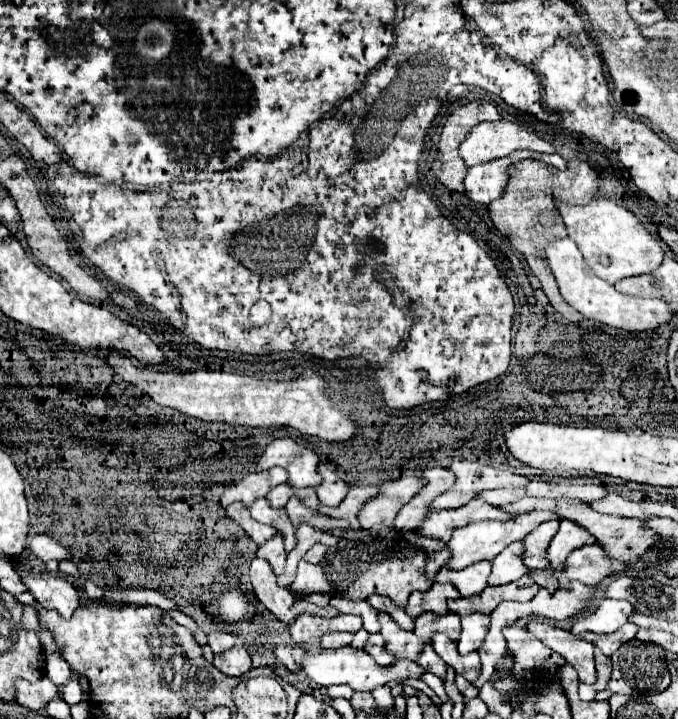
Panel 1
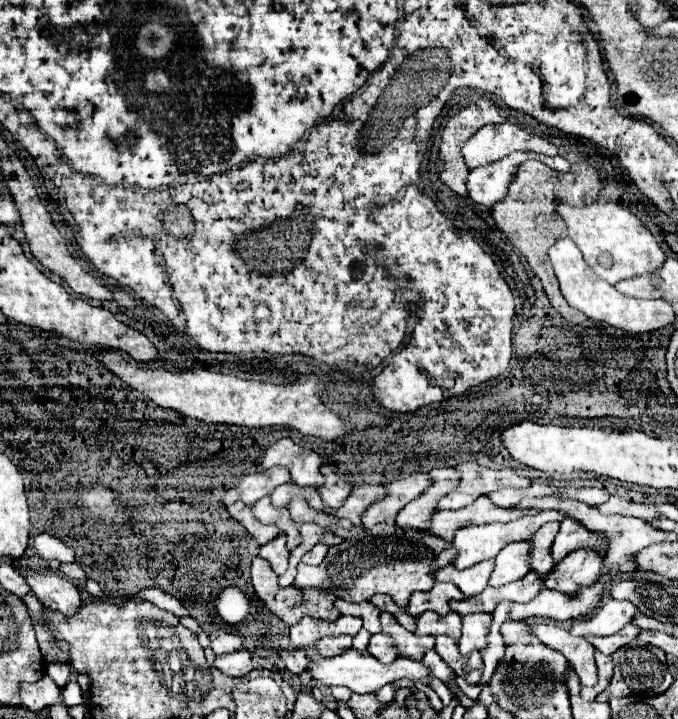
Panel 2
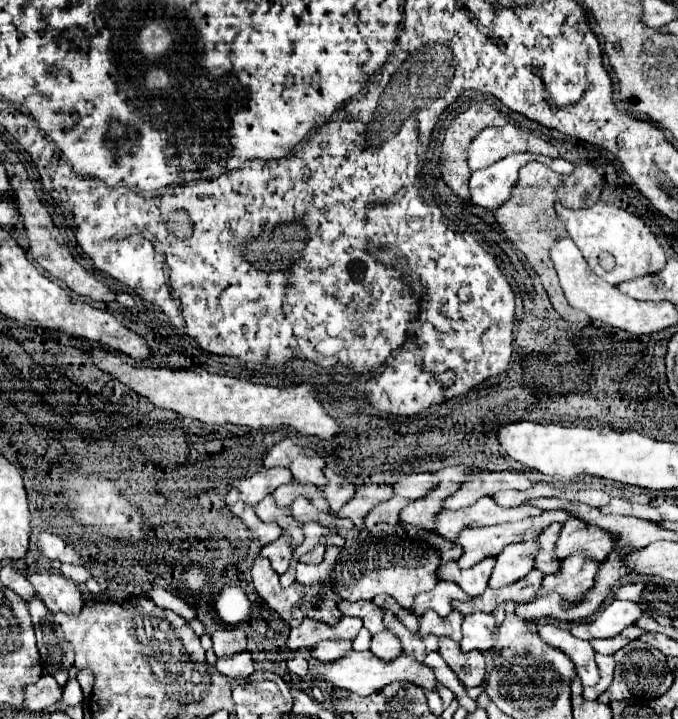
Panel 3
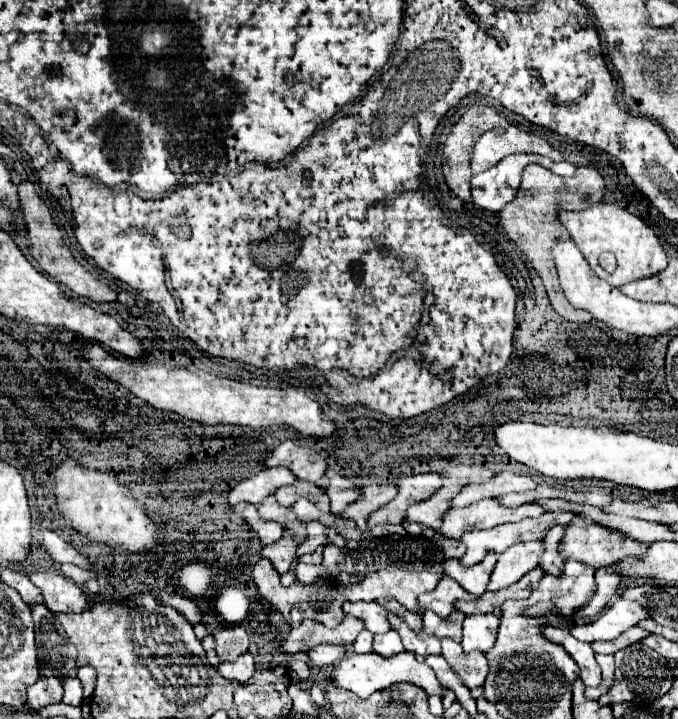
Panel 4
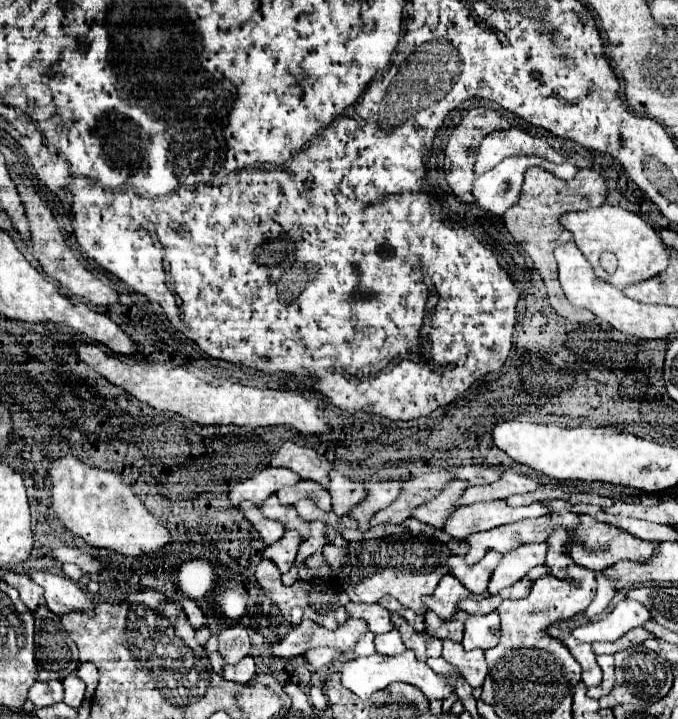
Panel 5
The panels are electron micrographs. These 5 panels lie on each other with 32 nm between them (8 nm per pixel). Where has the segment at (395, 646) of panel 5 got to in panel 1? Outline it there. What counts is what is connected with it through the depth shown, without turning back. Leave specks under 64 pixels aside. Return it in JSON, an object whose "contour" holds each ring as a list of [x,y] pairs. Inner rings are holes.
{"contour":[[[370,634],[370,640],[364,650],[382,666],[388,666],[394,662],[394,656],[386,650],[386,640],[380,634]]]}

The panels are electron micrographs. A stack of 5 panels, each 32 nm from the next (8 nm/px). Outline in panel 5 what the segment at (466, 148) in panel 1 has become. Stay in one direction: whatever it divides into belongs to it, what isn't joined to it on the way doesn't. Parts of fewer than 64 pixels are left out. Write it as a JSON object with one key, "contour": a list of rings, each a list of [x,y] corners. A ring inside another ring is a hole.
{"contour":[[[510,128],[506,132],[504,130],[492,132],[482,140],[482,144],[478,148],[474,172],[484,174],[508,156],[540,156],[554,164],[566,162],[554,148],[550,148],[546,138],[530,136],[528,132],[524,132],[520,128]]]}

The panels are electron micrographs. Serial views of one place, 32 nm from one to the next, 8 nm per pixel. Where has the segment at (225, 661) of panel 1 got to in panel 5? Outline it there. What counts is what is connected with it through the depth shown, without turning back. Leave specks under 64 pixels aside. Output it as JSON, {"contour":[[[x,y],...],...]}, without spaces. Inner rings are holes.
{"contour":[[[246,656],[244,660],[240,660],[240,664],[236,666],[226,666],[224,668],[224,678],[226,680],[232,680],[232,682],[238,682],[238,684],[246,684],[254,678],[256,674],[256,664],[254,664],[254,658]]]}

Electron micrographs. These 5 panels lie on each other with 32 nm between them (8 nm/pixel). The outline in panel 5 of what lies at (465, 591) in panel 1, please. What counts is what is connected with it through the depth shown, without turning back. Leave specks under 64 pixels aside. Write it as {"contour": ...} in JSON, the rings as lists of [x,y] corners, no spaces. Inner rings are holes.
{"contour":[[[488,552],[480,562],[476,564],[464,564],[464,556],[452,556],[448,560],[450,572],[474,594],[480,594],[488,588],[488,580],[494,572],[494,568],[500,564],[502,554],[500,552]]]}

